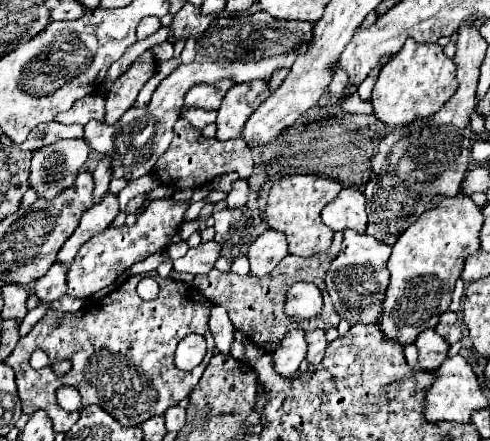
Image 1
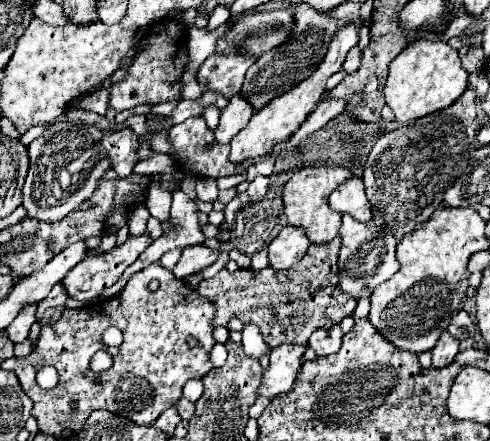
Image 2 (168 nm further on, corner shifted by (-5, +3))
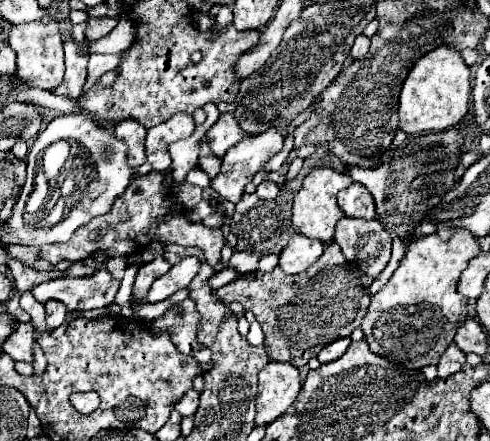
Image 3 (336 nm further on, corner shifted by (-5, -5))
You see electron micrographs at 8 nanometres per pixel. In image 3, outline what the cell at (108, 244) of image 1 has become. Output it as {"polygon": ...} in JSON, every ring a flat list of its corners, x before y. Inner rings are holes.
{"polygon":[[100,268,90,278,52,278,32,290,34,298,42,304,48,300,64,302,68,310,94,310,114,302,120,282]]}

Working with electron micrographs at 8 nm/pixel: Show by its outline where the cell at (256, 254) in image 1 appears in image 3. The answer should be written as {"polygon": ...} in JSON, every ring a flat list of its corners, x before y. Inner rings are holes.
{"polygon":[[294,234,288,246,280,254,280,268,286,274,300,274,308,266,312,266,324,252,326,244,302,234]]}

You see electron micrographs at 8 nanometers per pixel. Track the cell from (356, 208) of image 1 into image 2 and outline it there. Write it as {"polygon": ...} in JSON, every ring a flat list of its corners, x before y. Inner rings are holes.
{"polygon":[[358,176,348,178,344,184,340,184,328,198,330,208,340,214,350,214,358,222,370,222,372,210,370,202,364,194,364,182]]}

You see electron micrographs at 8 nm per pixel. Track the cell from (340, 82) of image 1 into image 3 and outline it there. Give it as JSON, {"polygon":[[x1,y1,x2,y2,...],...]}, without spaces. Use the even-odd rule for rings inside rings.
{"polygon":[[358,34,358,36,356,36,356,42,354,42,354,46,352,46,350,56,352,56,352,58,362,58,362,56,368,52,368,48,370,48,370,38,364,36,364,34]]}

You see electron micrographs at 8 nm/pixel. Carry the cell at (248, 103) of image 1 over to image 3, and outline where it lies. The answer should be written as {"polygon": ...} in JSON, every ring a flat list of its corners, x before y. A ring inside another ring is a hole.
{"polygon":[[220,114,216,124,206,132,206,140,214,152,214,156,222,158,226,150,234,144,238,144,246,134,238,128,238,122,234,120,234,114]]}

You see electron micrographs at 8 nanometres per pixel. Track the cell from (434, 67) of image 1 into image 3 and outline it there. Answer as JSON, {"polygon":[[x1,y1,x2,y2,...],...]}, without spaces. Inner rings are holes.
{"polygon":[[440,46,428,52,406,78,406,84,400,92,400,130,406,134,426,134,426,132,442,132,460,124,470,106,470,68,464,64,458,50]]}

